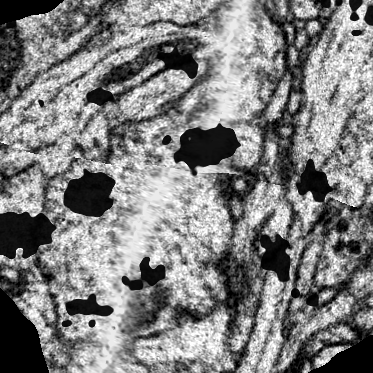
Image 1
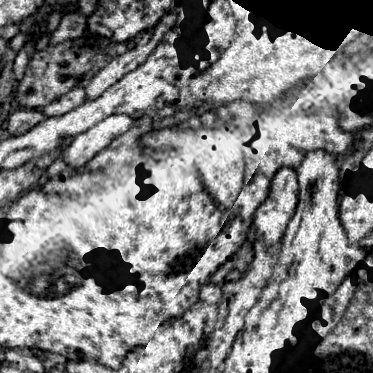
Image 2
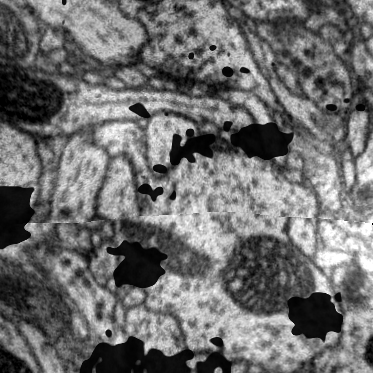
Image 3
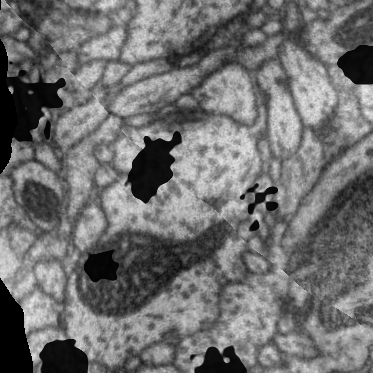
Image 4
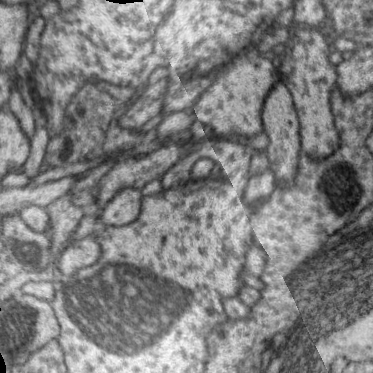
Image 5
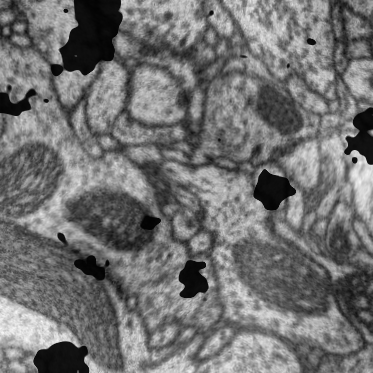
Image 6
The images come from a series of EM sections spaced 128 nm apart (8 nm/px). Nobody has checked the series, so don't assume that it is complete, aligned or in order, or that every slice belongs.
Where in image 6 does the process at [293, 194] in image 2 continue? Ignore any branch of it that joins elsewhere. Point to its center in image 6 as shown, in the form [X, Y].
[106, 96]

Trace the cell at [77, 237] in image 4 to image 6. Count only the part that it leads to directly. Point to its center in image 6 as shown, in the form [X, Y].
[295, 209]

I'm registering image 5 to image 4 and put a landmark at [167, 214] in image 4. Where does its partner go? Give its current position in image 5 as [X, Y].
[154, 251]

